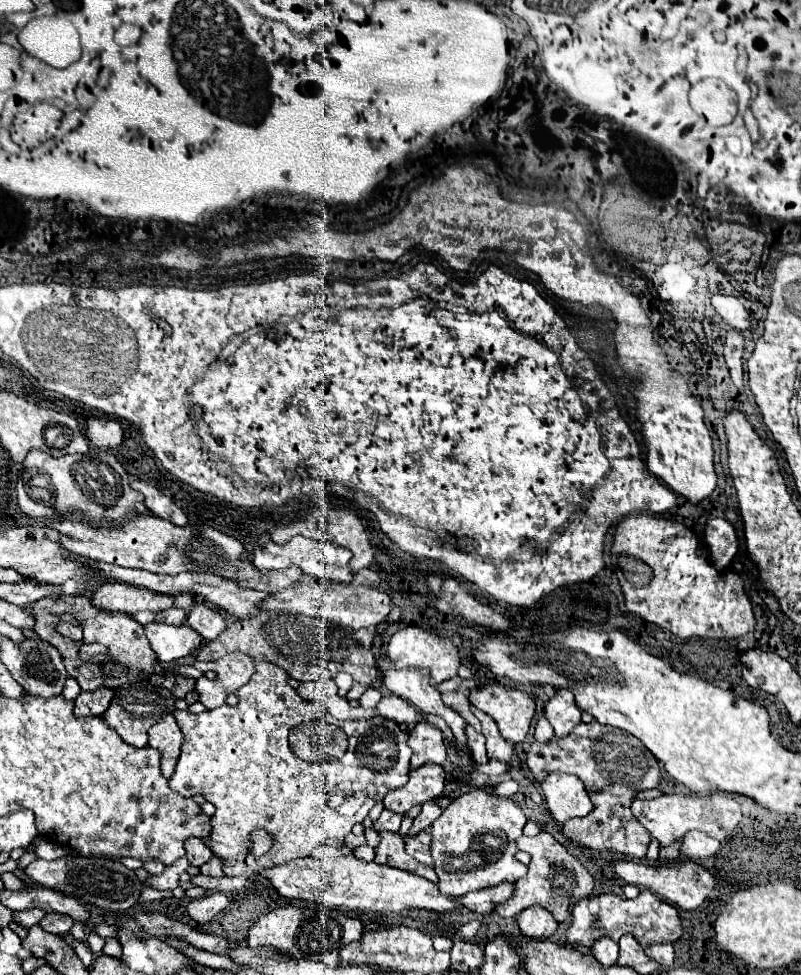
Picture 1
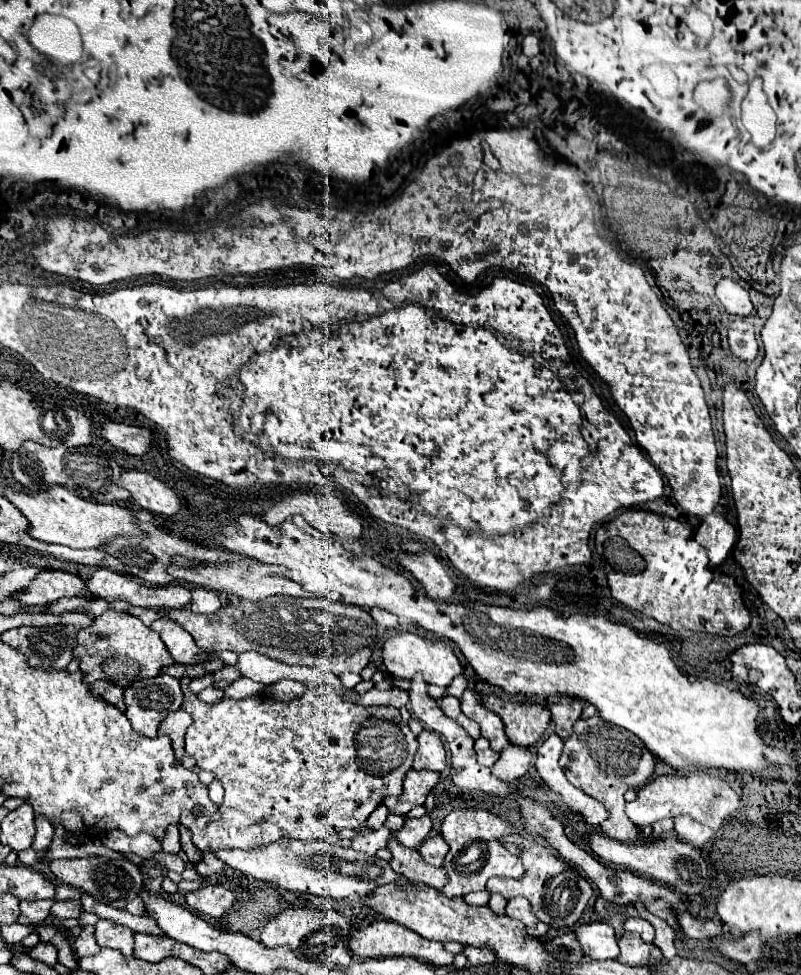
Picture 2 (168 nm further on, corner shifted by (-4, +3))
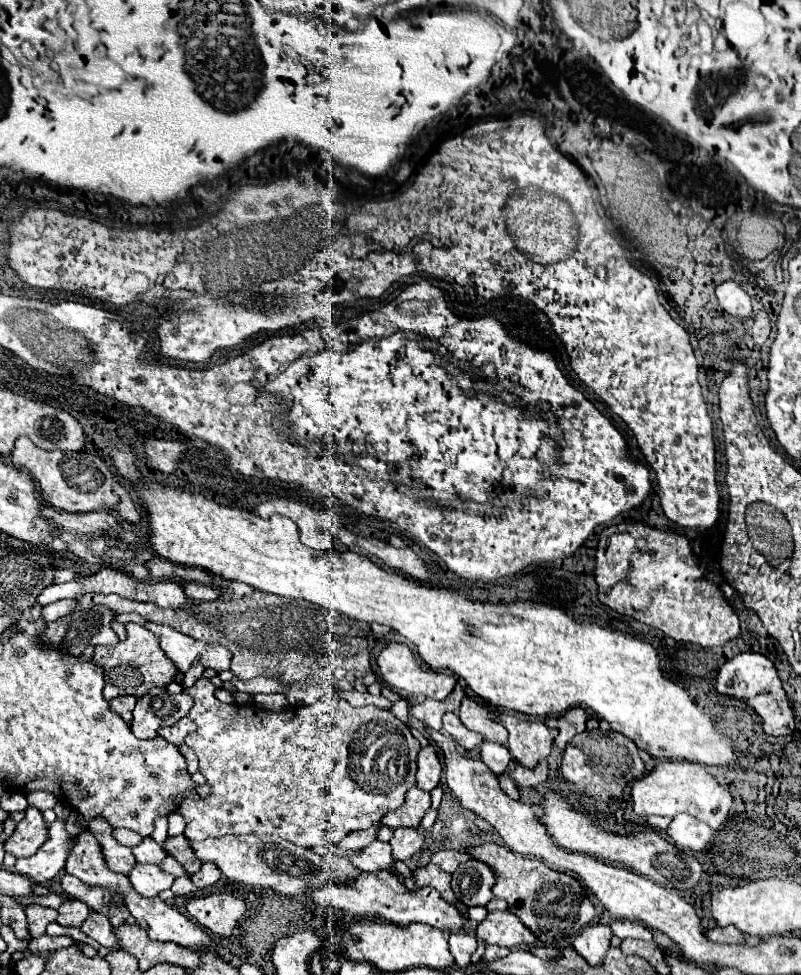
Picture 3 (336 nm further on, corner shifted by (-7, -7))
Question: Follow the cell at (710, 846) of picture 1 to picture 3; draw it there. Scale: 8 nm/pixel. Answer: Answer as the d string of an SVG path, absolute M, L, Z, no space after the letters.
M688 814L674 816L674 820L666 828L666 834L674 842L674 846L688 850L688 852L700 852L700 850L692 850L692 848L704 848L710 842L712 832L714 830L710 826L702 824L700 820L696 820L694 816L688 816Z

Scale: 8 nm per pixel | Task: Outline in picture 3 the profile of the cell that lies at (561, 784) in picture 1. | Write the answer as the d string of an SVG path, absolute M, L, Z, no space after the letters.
M658 762L652 772L640 776L632 784L634 812L640 816L670 816L686 812L710 828L718 830L732 808L730 792L720 786L700 764L692 762Z

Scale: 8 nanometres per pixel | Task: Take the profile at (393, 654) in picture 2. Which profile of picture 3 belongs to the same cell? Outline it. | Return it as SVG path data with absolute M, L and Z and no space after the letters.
M388 644L378 656L378 670L388 686L402 690L408 696L426 696L432 700L444 700L456 680L444 672L430 672L422 668L416 656L404 644Z

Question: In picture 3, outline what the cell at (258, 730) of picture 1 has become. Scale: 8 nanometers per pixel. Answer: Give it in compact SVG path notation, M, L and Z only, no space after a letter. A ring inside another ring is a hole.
M198 678L192 688L184 688L182 684L172 682L172 684L168 684L168 690L170 692L186 692L186 694L190 694L194 698L194 706L192 706L188 718L198 724L198 730L194 734L186 736L186 744L198 756L198 762L200 762L198 772L206 778L206 784L210 786L210 796L208 798L194 798L194 800L190 798L190 800L180 802L178 812L188 822L184 834L190 840L204 840L206 836L224 836L224 834L230 834L230 832L234 832L234 834L250 834L250 832L254 832L254 834L274 834L274 836L280 836L280 838L290 840L294 844L298 844L298 846L304 846L304 848L338 844L344 836L348 836L354 830L378 826L386 812L394 812L396 808L400 808L404 804L406 792L416 784L416 754L420 750L420 744L410 734L410 728L404 722L400 722L390 710L382 710L382 708L376 708L376 706L354 708L346 700L340 700L336 696L336 692L328 692L326 698L320 698L318 702L314 702L310 706L288 708L288 712L270 712L270 710L252 706L252 704L240 704L240 706L238 704L222 704L214 696L214 690L216 690L214 684L210 680L206 680L206 678ZM352 742L354 742L354 768L348 768Z

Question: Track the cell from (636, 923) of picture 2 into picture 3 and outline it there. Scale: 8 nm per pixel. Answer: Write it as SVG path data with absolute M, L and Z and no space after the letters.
M614 920L610 924L612 934L618 938L640 938L640 940L652 940L652 932L638 922L632 920Z

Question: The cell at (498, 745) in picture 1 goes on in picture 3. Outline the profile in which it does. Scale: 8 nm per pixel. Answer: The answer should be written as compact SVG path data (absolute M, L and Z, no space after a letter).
M464 696L456 714L468 730L480 732L486 738L486 742L496 742L502 746L506 744L506 728L494 720L488 706L480 704L474 698Z

